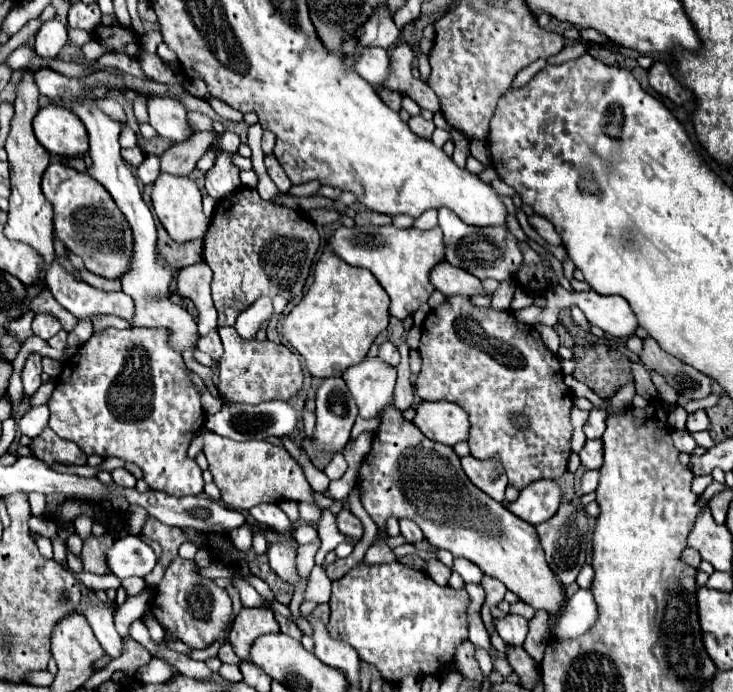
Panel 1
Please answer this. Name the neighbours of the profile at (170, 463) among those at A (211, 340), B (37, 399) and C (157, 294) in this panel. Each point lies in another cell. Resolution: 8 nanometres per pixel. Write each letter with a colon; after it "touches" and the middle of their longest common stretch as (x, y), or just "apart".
A: apart
B: touches (52, 390)
C: touches (143, 327)

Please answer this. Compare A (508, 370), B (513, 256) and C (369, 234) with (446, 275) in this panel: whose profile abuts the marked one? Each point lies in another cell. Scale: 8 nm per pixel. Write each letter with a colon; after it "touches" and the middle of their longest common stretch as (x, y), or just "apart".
A: touches (458, 294)
B: touches (462, 269)
C: touches (430, 272)

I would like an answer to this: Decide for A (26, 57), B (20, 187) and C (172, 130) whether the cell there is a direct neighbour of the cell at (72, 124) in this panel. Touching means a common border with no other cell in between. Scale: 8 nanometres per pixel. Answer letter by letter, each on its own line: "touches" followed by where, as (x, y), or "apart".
A: apart
B: touches (36, 136)
C: apart

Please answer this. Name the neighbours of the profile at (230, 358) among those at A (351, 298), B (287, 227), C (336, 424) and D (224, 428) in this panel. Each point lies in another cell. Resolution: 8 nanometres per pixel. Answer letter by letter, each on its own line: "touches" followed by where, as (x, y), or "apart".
A: touches (300, 358)
B: touches (226, 326)
C: apart
D: touches (257, 403)

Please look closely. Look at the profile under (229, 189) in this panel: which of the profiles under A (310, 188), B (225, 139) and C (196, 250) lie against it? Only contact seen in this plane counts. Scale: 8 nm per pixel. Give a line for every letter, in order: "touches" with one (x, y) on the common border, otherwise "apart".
A: apart
B: touches (226, 150)
C: apart

